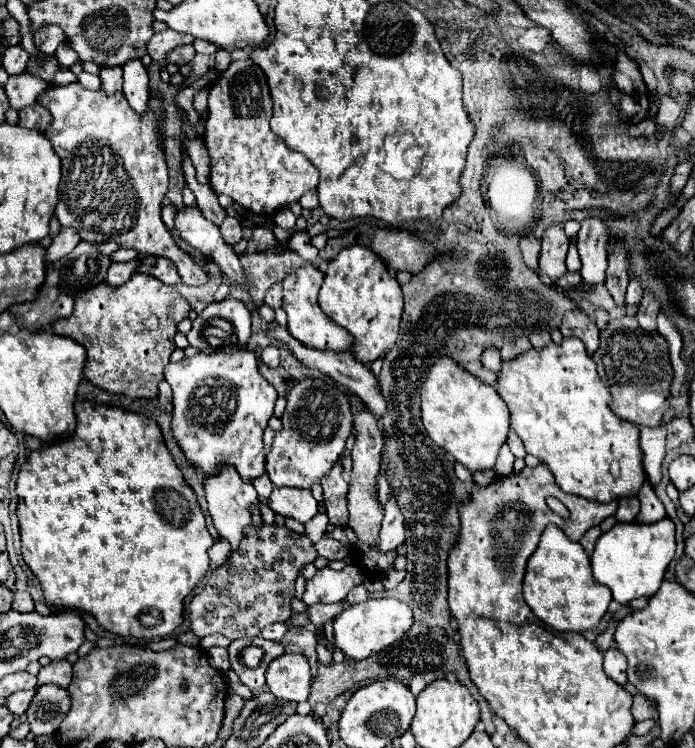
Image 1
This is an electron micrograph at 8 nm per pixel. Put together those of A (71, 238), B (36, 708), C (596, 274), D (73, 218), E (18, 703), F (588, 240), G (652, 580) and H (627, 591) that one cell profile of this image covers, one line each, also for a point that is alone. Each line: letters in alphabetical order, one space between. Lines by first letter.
A
B
C F
D
E
G H

